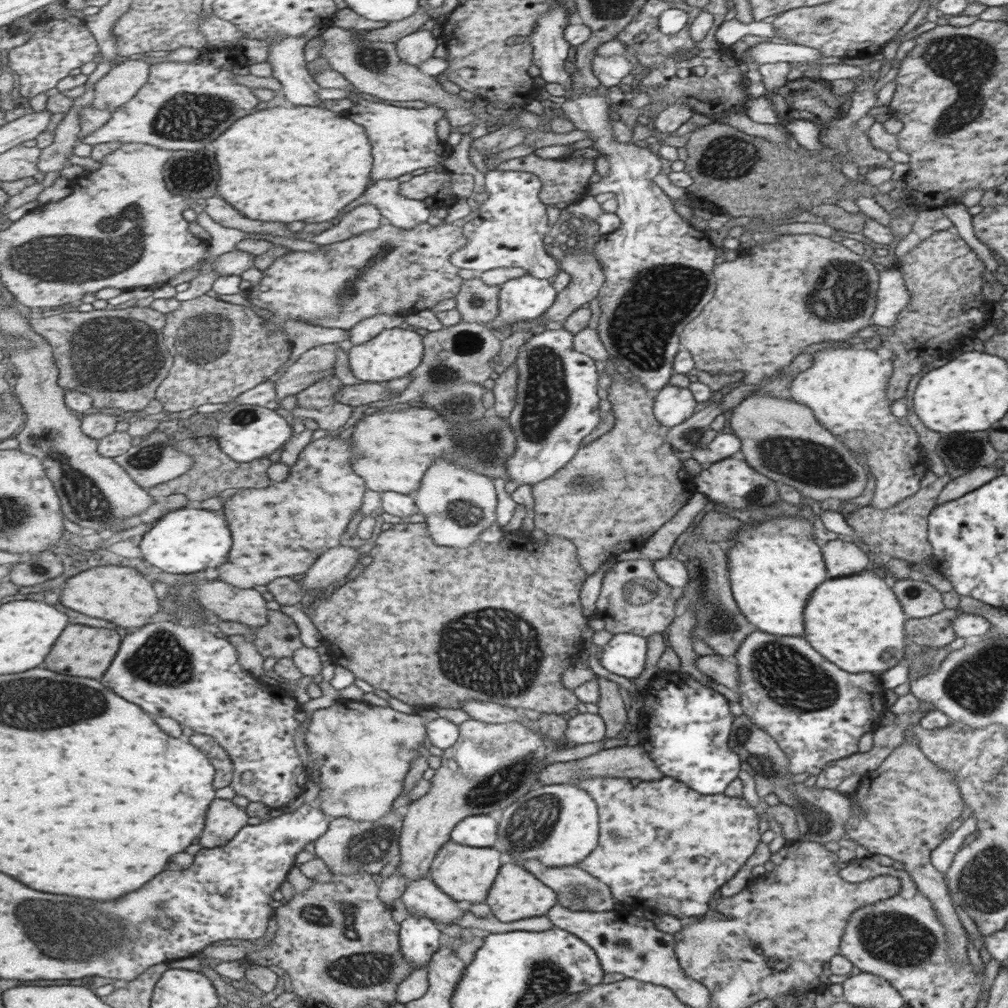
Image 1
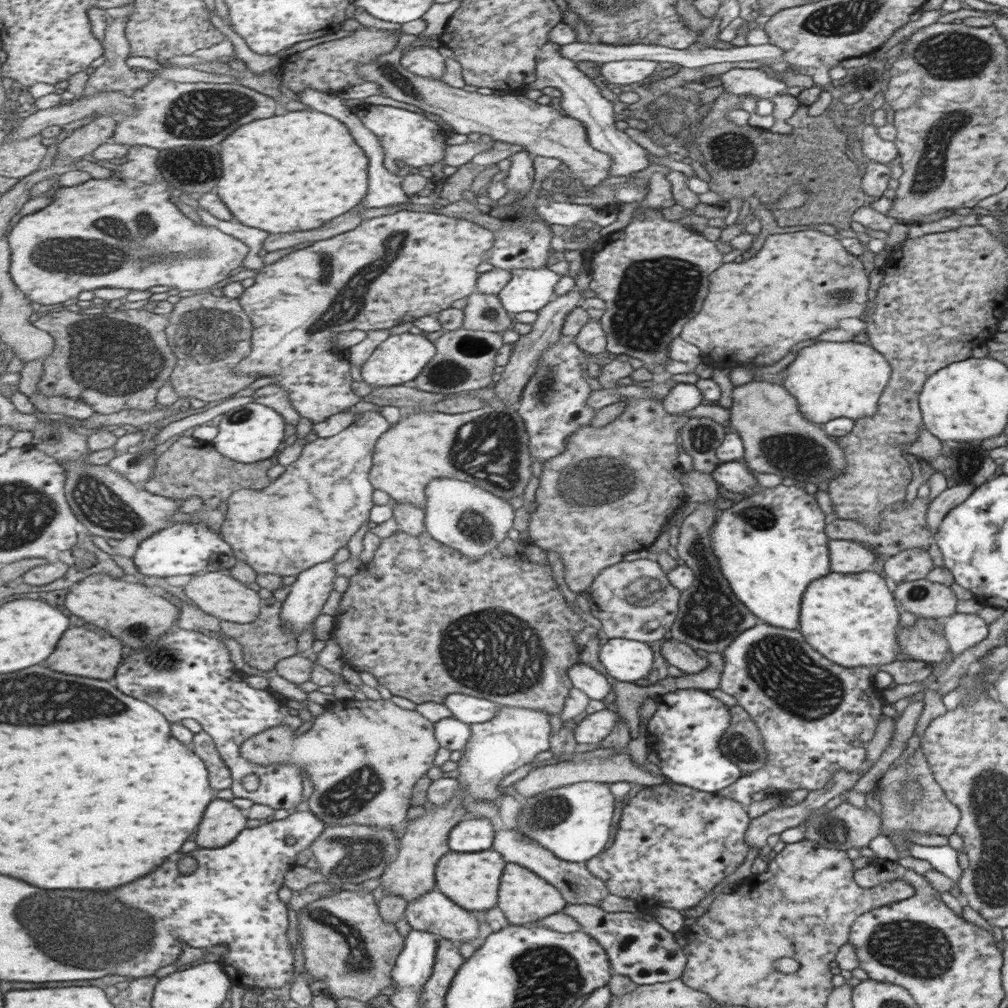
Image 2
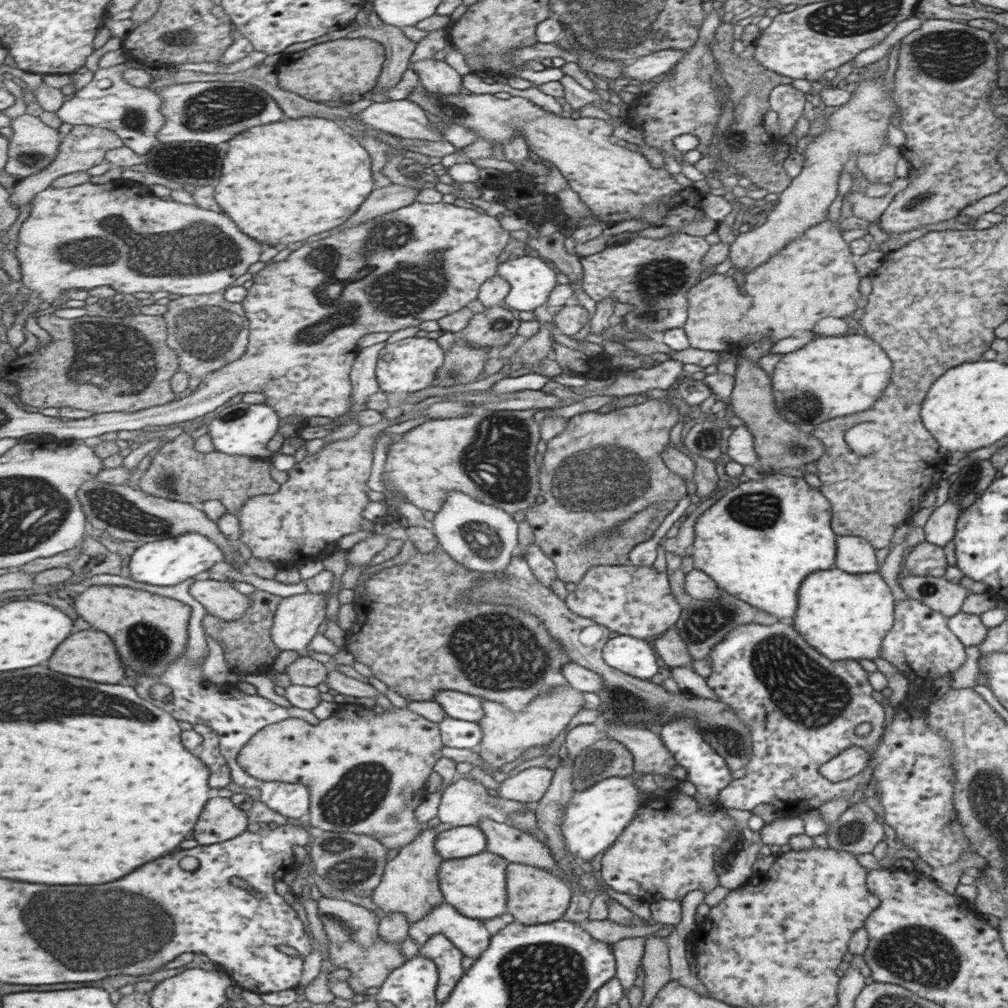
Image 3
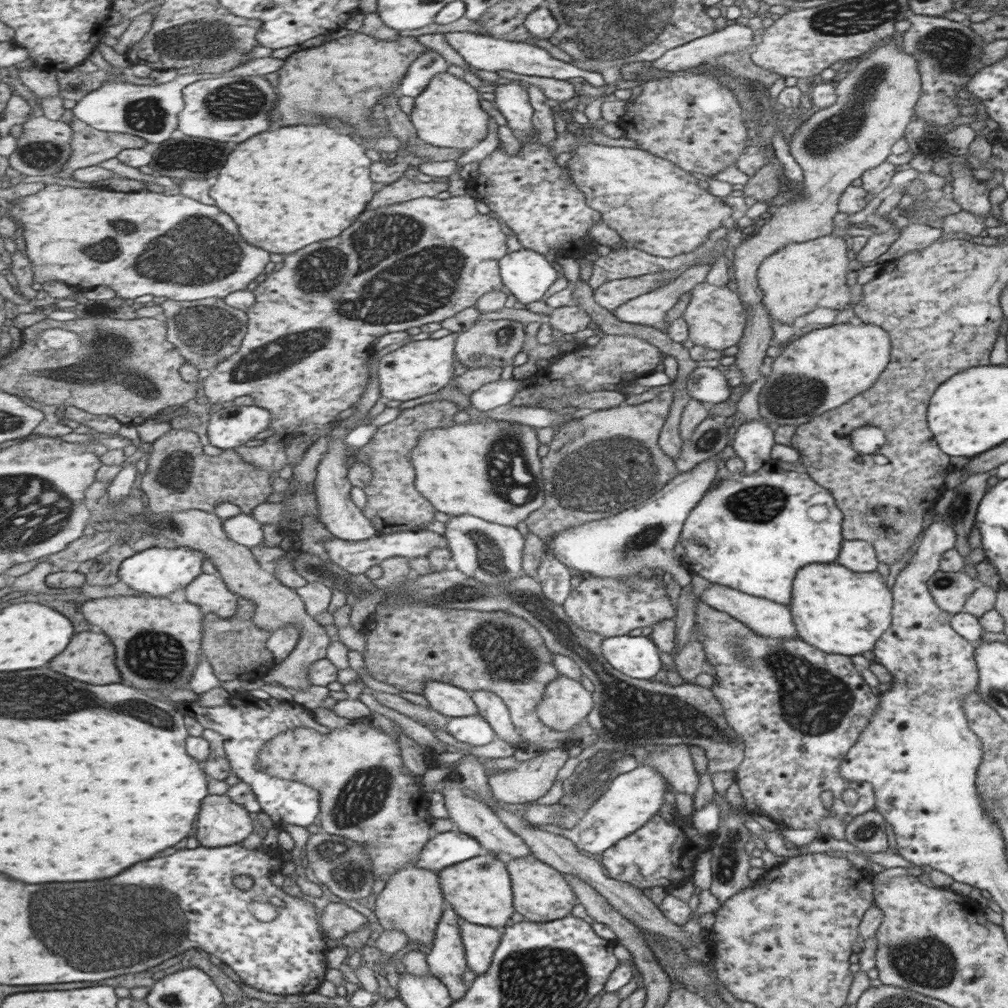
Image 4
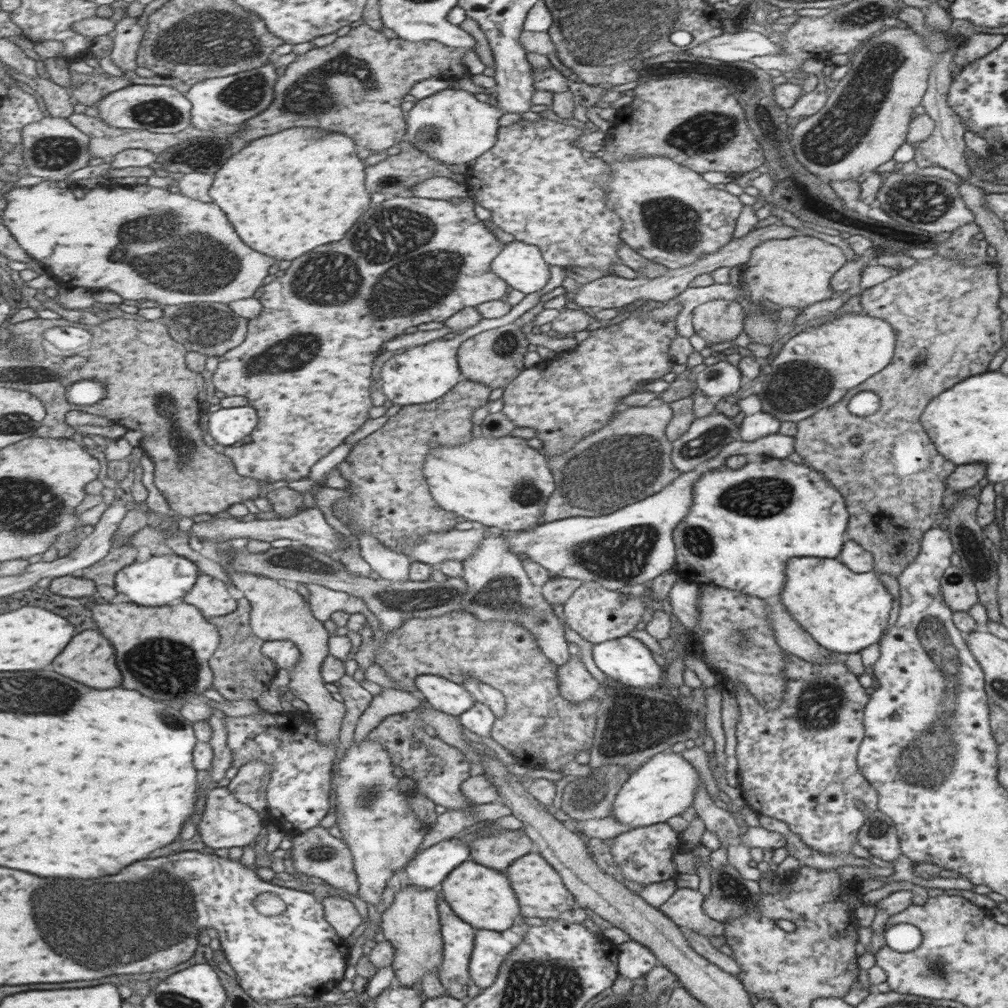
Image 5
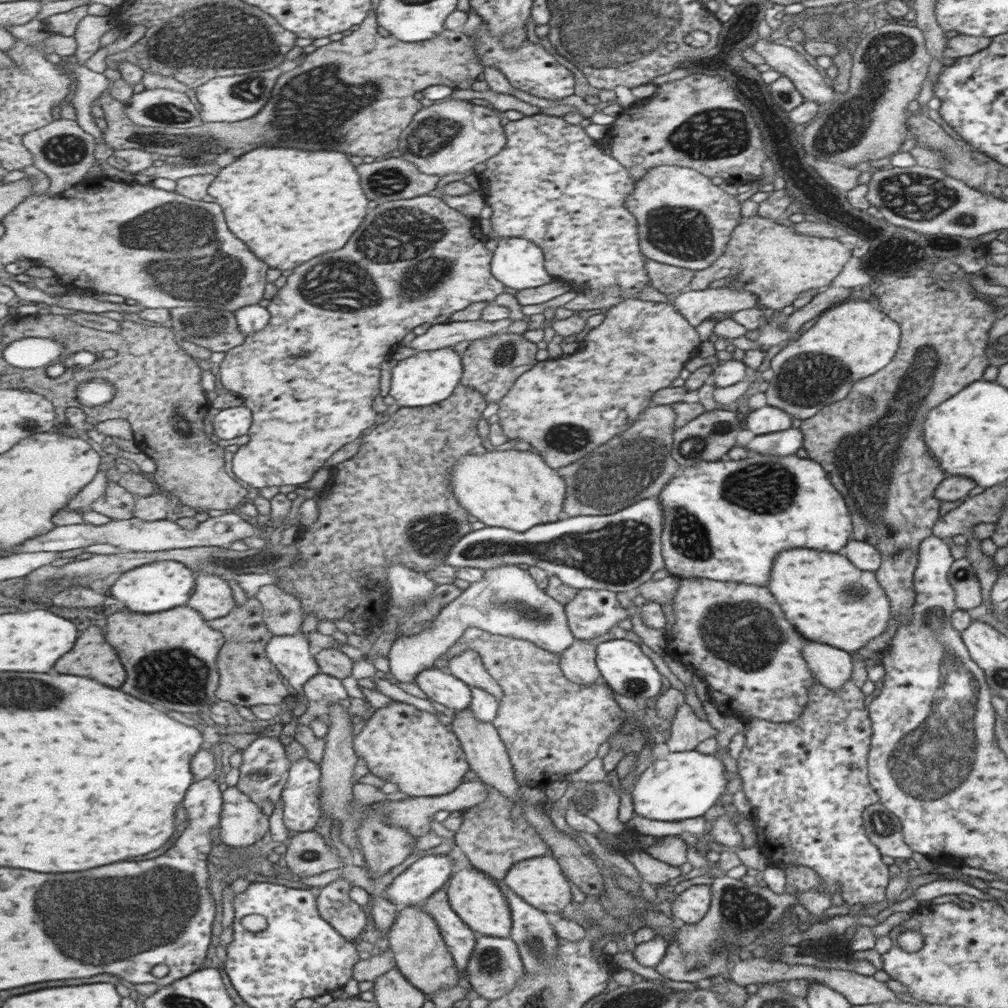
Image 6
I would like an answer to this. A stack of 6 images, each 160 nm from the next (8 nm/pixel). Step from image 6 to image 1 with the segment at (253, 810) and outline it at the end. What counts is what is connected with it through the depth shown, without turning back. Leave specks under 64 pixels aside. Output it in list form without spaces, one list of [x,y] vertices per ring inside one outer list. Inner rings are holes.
[[[216,799],[209,808],[209,826],[205,826],[199,844],[211,849],[228,845],[248,824],[246,808],[237,806],[232,799]]]

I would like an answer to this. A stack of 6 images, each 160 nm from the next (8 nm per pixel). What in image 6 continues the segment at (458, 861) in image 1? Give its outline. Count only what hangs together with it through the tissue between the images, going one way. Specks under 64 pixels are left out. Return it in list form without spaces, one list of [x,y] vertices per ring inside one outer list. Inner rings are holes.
[[[465,868],[450,878],[445,889],[453,911],[468,923],[474,934],[494,938],[505,938],[509,934],[509,928],[512,928],[511,908],[503,900],[503,892],[495,888],[493,880],[475,872],[473,868]]]

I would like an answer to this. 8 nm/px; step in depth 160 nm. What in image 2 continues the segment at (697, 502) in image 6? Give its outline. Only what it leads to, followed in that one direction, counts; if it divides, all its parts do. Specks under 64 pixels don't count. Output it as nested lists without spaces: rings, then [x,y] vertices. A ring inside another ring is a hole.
[[[781,482],[777,486],[764,487],[756,490],[752,496],[742,497],[738,502],[731,503],[715,516],[715,522],[709,532],[709,542],[712,553],[723,578],[729,588],[744,604],[744,607],[756,616],[758,620],[777,628],[797,629],[797,612],[799,600],[807,584],[819,576],[829,572],[831,552],[827,552],[827,538],[823,534],[825,518],[823,510],[813,502],[814,495],[805,492],[803,487],[791,482]]]

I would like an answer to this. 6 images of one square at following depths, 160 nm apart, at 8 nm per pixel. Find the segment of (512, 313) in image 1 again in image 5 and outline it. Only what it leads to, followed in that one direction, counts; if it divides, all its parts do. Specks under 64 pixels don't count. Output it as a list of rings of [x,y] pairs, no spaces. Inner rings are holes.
[[[515,240],[504,244],[492,261],[492,271],[511,289],[523,294],[541,290],[549,278],[549,268],[540,250],[529,243]]]

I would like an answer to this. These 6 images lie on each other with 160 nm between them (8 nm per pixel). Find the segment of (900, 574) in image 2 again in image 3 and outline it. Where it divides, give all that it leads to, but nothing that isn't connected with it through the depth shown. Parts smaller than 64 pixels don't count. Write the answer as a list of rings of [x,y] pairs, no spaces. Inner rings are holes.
[[[925,541],[916,544],[903,562],[903,568],[909,570],[910,575],[920,577],[941,577],[947,566],[943,547]]]

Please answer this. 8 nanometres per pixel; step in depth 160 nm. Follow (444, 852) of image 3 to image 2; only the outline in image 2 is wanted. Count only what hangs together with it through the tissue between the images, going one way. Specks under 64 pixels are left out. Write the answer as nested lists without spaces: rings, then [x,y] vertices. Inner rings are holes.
[[[467,818],[450,833],[450,850],[461,853],[479,853],[491,848],[496,821],[487,818]]]

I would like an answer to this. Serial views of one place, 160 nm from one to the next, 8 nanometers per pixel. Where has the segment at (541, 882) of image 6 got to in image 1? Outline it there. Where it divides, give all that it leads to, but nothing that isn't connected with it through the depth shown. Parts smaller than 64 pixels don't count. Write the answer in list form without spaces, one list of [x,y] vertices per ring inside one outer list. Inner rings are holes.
[[[506,862],[501,866],[496,875],[497,884],[493,884],[485,898],[491,914],[501,922],[511,922],[530,917],[544,916],[554,905],[556,905],[556,892],[544,886],[539,879],[535,878],[529,871],[519,867],[515,862]]]

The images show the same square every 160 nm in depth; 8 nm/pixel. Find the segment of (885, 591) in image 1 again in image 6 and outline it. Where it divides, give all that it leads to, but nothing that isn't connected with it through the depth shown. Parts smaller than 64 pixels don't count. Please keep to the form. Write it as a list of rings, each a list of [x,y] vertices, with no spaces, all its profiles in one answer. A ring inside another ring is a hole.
[[[801,547],[799,550],[785,550],[781,558],[777,558],[777,566],[773,566],[773,582],[768,582],[768,590],[773,598],[785,610],[785,618],[792,623],[804,639],[853,652],[859,650],[868,640],[889,630],[889,618],[894,614],[890,606],[888,594],[879,586],[874,572],[859,570],[849,562],[845,555],[838,552],[831,554],[820,550]]]

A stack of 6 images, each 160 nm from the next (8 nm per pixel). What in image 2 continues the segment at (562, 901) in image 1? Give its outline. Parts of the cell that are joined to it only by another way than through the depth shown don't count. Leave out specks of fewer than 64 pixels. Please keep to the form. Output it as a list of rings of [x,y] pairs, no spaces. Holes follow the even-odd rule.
[[[496,824],[491,848],[499,851],[505,862],[517,863],[518,866],[539,875],[550,886],[556,887],[557,891],[563,896],[566,905],[587,904],[597,907],[605,897],[609,896],[607,884],[596,878],[587,866],[578,862],[567,862],[558,859],[557,855],[554,855],[550,850],[518,833],[515,829],[502,830],[500,825]]]

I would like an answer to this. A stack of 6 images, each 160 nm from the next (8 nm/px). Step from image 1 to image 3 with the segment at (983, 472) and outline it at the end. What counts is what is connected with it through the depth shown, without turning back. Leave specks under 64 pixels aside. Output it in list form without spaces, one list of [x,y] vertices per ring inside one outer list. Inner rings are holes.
[[[946,500],[931,512],[923,526],[925,542],[935,546],[945,546],[955,537],[956,518],[960,516],[959,506],[952,500]]]

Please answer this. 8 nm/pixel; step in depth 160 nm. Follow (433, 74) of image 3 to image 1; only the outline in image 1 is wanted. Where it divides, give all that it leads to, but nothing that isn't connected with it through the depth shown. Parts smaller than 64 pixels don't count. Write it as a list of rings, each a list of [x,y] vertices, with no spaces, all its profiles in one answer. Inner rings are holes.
[[[427,30],[415,31],[396,43],[400,58],[417,67],[434,58],[439,46],[439,38]]]

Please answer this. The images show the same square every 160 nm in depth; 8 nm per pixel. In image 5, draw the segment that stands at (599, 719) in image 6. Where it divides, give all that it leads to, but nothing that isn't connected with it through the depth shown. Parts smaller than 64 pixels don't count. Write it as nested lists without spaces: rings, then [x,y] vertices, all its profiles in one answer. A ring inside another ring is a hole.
[[[459,610],[439,617],[409,618],[402,626],[385,634],[385,638],[386,646],[376,648],[375,663],[379,664],[385,676],[395,681],[403,691],[418,692],[416,679],[424,673],[435,674],[461,684],[471,676],[476,681],[500,690],[504,695],[504,702],[509,702],[507,718],[511,720],[495,720],[489,735],[501,748],[507,748],[513,757],[519,758],[522,765],[557,771],[568,762],[575,761],[577,752],[590,752],[599,696],[578,703],[565,700],[560,695],[556,664],[544,655],[537,646],[536,639],[525,627],[508,620],[481,622],[472,612]]]

